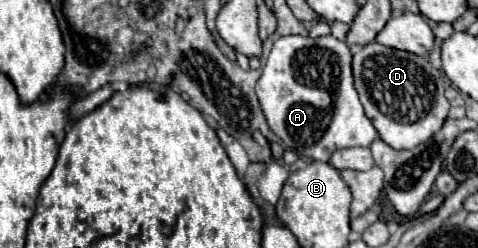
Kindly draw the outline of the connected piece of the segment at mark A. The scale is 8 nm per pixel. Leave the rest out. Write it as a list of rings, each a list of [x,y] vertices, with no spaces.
[[[290,35],[274,41],[272,51],[266,59],[266,65],[262,67],[262,75],[256,83],[256,95],[260,99],[260,107],[264,111],[264,117],[270,129],[284,141],[286,147],[290,147],[300,157],[326,163],[332,151],[336,149],[368,147],[376,139],[376,129],[364,115],[358,93],[352,85],[350,63],[352,63],[352,53],[348,45],[344,41],[334,39],[332,35],[318,37],[318,39]]]

